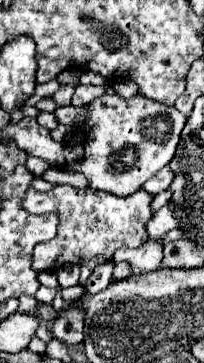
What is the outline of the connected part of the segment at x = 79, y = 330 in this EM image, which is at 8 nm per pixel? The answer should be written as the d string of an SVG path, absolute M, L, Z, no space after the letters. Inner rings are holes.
M77 304L69 306L55 318L51 326L53 338L61 340L67 346L81 344L83 342L83 320L85 320L85 310Z

